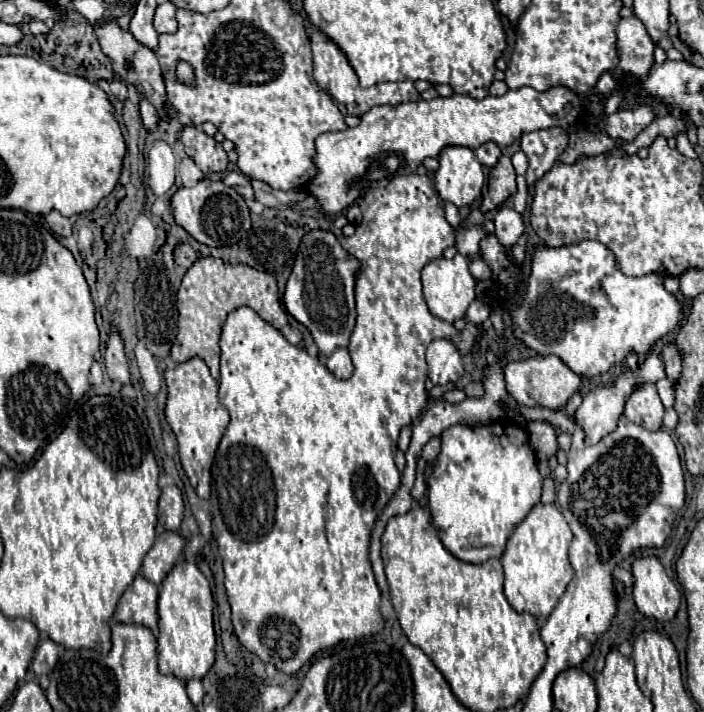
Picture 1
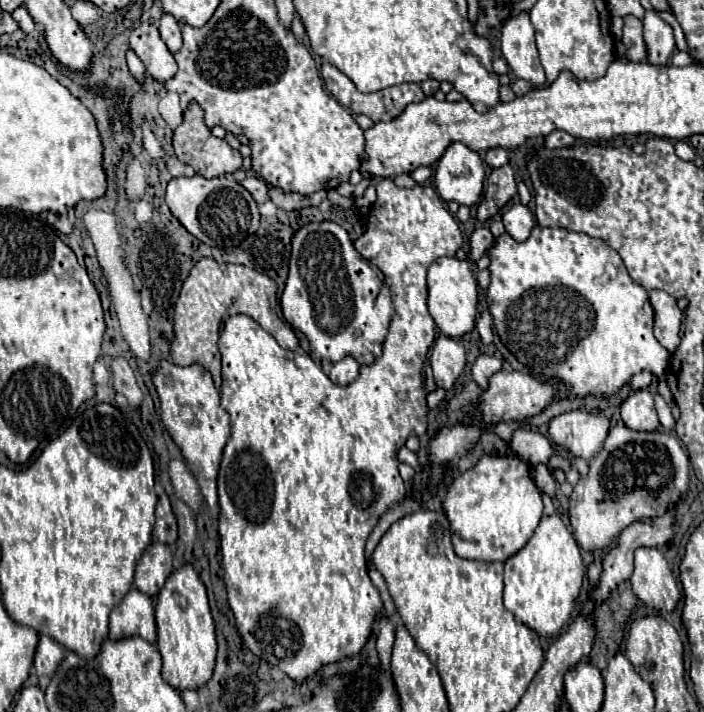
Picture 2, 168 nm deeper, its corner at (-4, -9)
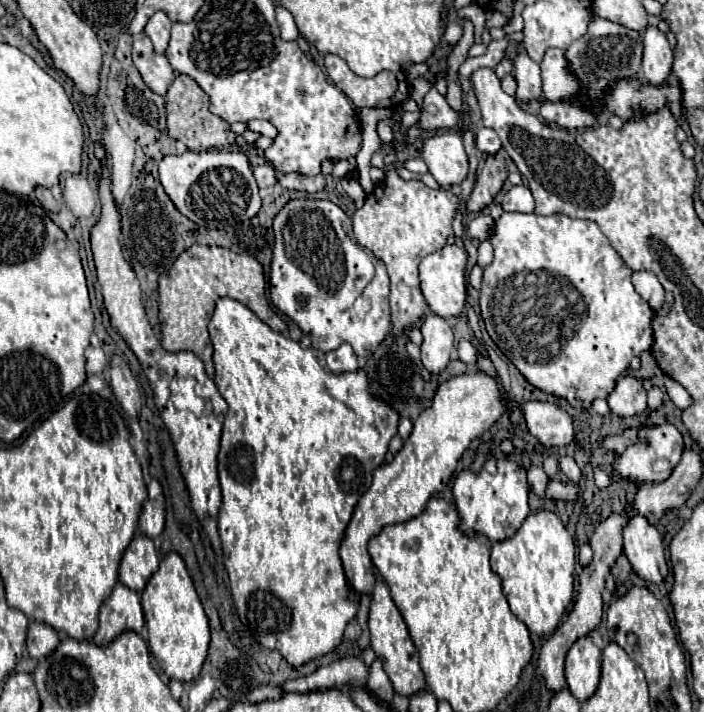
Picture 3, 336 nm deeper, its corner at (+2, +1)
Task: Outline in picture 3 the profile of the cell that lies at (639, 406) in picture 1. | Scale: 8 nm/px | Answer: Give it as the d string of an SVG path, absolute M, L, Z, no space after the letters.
M620 375L614 391L608 397L608 405L610 405L610 411L620 417L642 415L648 409L646 407L646 391L636 377Z

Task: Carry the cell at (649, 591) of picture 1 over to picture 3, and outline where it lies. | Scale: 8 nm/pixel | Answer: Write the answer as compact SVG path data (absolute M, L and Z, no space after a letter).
M632 515L622 529L622 535L624 553L628 555L634 571L646 581L662 583L668 575L668 565L658 529L644 515Z

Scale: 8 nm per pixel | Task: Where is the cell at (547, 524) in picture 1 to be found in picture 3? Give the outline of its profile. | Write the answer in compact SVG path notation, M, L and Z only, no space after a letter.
M538 511L526 517L510 539L492 545L492 569L502 577L504 595L512 613L536 635L552 635L572 601L576 547L568 529L552 511Z

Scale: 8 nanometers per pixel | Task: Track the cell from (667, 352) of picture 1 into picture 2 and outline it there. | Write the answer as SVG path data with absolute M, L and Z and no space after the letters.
M650 291L652 307L656 311L656 323L654 323L654 335L658 343L672 355L680 345L680 323L682 323L682 311L676 303L676 299L666 291Z

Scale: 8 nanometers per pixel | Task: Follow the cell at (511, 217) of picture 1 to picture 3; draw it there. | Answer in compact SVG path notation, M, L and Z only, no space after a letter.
M516 185L504 195L502 207L504 207L504 211L532 213L534 211L534 197L526 185Z

